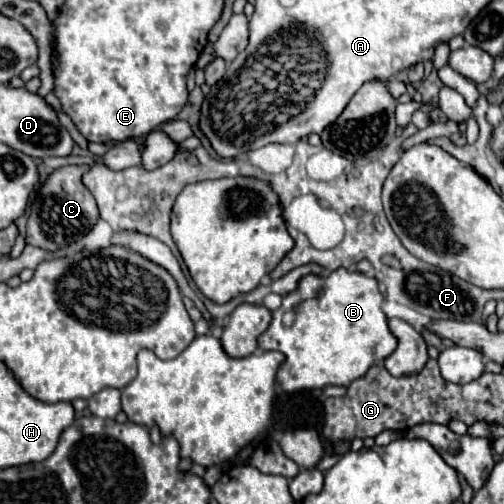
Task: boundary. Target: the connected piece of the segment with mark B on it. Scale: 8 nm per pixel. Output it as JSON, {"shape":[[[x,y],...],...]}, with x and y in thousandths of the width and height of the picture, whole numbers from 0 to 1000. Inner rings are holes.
{"shape":[[[671,532],[655,540],[655,548],[615,544],[599,552],[595,567],[563,587],[560,607],[540,619],[540,643],[512,671],[516,694],[552,694],[567,706],[548,742],[552,766],[567,778],[694,766],[706,750],[722,746],[746,714],[778,702],[786,671],[770,655],[758,595],[762,587],[750,560],[714,540]],[[579,607],[587,607],[587,639],[579,651],[563,651],[556,627]]]}

